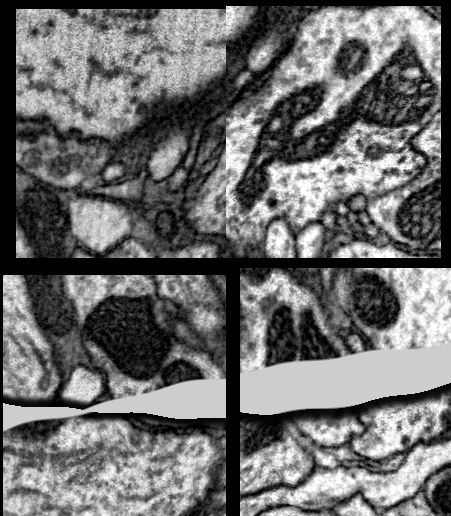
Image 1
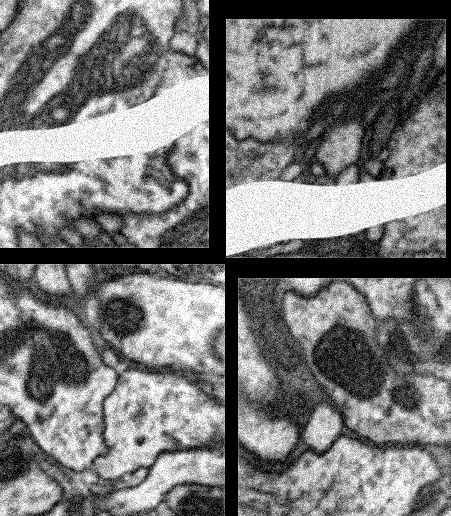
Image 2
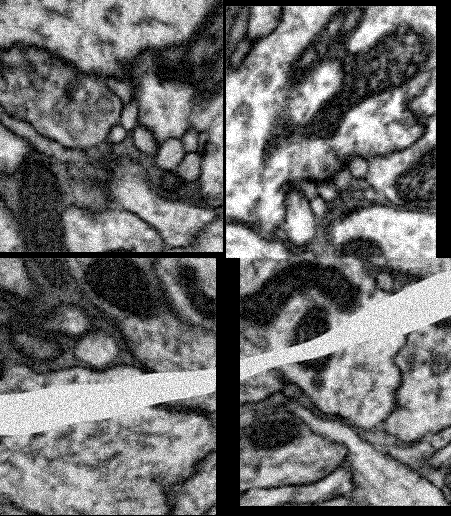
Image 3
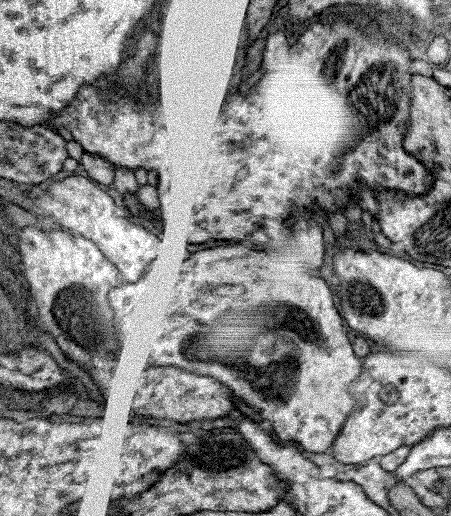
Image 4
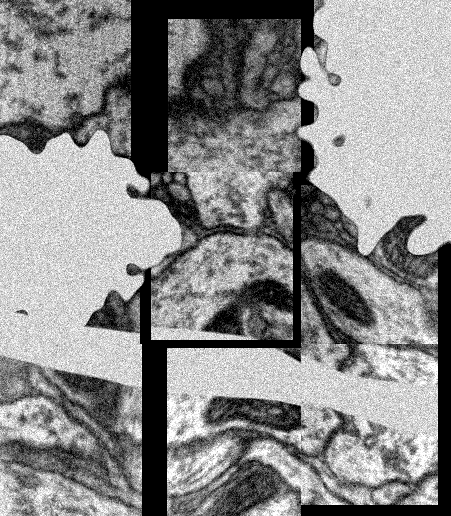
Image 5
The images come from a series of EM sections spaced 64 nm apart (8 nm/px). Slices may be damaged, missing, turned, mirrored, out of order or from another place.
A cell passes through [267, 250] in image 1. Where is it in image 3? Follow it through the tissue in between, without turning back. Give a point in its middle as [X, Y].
[301, 226]

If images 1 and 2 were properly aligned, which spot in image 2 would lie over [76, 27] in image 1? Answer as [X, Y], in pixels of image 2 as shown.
[250, 43]

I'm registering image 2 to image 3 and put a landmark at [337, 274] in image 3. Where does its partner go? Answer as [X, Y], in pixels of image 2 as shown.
[67, 339]

